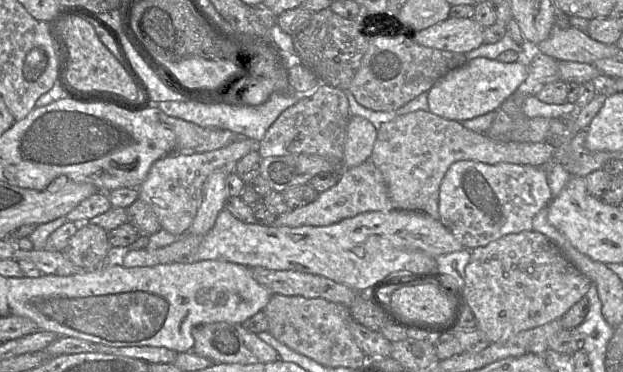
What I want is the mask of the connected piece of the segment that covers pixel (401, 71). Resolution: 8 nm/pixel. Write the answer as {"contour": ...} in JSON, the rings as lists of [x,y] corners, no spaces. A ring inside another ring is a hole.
{"contour":[[[390,22],[386,28],[383,26],[383,30],[377,29],[377,34],[373,33],[373,36],[369,37],[369,46],[349,87],[358,103],[374,111],[395,111],[399,109],[418,95],[430,90],[448,72],[468,61],[464,53],[422,46],[414,38],[406,37],[402,29],[389,31],[392,28],[394,27],[391,27]]]}

